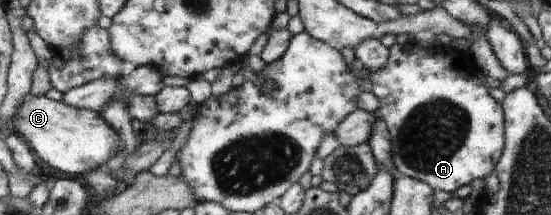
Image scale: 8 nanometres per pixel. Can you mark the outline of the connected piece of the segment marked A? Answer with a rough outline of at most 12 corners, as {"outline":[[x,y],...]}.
{"outline":[[456,50],[369,74],[399,175],[449,194],[505,146],[502,103]]}

